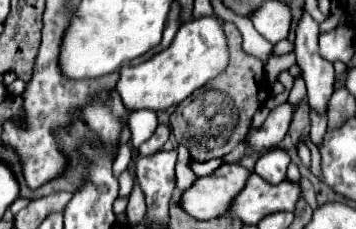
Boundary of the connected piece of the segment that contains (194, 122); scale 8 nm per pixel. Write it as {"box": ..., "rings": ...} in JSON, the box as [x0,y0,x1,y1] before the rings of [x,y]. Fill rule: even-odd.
{"box":[171,23,269,161],"rings":[[[223,23],[223,31],[229,45],[229,67],[219,77],[199,87],[171,113],[171,131],[177,143],[183,143],[189,149],[193,161],[207,161],[231,153],[247,135],[253,115],[269,99],[263,63],[243,51],[241,33],[233,23]]]}

